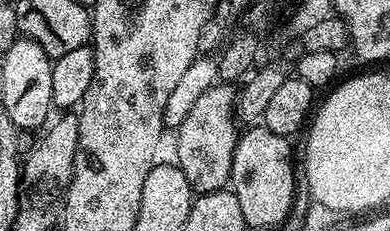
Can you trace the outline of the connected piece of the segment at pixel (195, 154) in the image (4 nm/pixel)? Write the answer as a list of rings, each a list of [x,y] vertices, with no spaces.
[[[233,84],[213,85],[197,103],[192,103],[192,111],[184,118],[176,130],[178,136],[178,157],[176,164],[184,171],[195,194],[211,193],[229,186],[232,171],[232,155],[240,136],[239,126],[234,120],[236,89]]]

